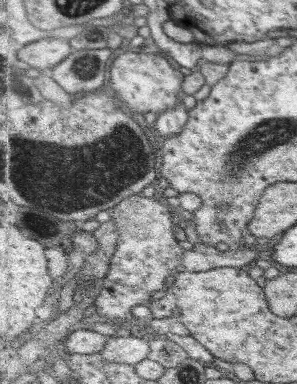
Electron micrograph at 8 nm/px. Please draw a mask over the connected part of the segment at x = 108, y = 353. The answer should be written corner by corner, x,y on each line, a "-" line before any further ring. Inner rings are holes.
124,332
110,337
101,354
105,361
136,365
148,358
151,343
143,334

